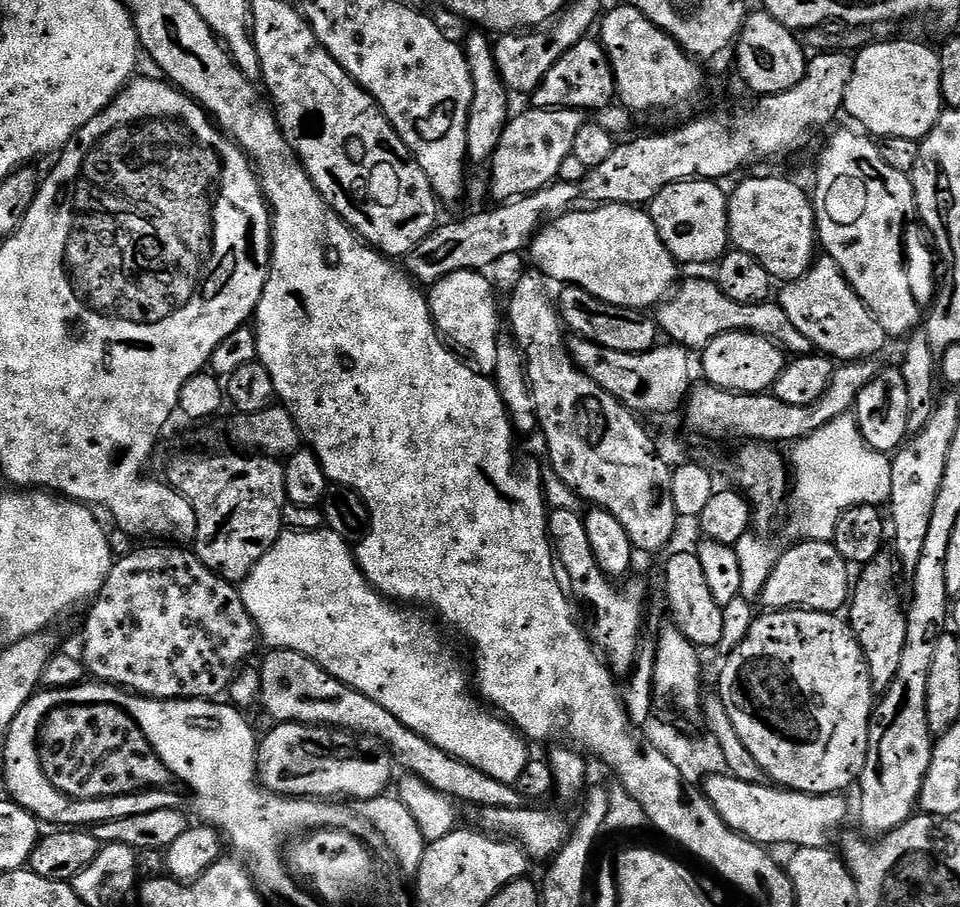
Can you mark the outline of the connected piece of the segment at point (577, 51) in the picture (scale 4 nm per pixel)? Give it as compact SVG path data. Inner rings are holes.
M599 39L579 40L546 74L536 92L531 93L530 104L534 108L579 108L588 114L599 114L604 108L613 107L617 99L616 79L610 58Z

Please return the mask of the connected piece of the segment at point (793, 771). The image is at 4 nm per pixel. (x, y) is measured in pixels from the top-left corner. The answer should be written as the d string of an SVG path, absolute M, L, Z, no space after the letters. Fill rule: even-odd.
M782 608L768 610L748 628L748 633L740 640L740 645L728 656L724 669L720 672L720 688L718 695L723 698L730 720L734 724L738 736L742 738L747 750L757 759L765 774L777 785L793 792L807 792L809 796L830 796L843 793L857 783L866 766L868 757L868 734L874 719L874 689L868 673L868 663L862 654L856 635L851 627L839 615L830 612L811 612L809 608Z

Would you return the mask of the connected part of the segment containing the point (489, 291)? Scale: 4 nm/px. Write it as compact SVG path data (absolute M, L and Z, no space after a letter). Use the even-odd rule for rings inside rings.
M480 270L455 272L431 285L427 298L432 321L436 324L436 330L441 337L451 341L461 353L469 352L472 355L471 363L477 372L492 374L498 366L502 308L501 305L500 308L496 305L496 292L492 289L491 282L484 276L487 275Z

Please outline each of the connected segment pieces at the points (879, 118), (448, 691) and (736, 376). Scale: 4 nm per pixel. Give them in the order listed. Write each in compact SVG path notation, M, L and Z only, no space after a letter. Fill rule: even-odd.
M897 38L889 39L887 42L873 42L866 48L859 49L855 53L854 63L852 65L852 77L850 78L850 86L846 86L846 98L844 99L843 111L849 112L854 119L857 120L859 127L865 133L871 134L876 138L910 138L911 140L923 140L928 132L935 126L942 111L942 101L940 98L940 57L937 49L927 48L924 44L915 44L912 40L896 40Z
M319 530L312 532L304 531L281 531L279 538L274 542L274 546L270 546L270 550L262 557L254 566L254 570L239 585L240 597L246 606L246 610L250 614L250 618L256 624L256 631L259 639L268 643L269 649L285 648L286 650L294 650L298 654L306 654L306 658L310 658L314 662L318 662L318 666L322 666L334 678L338 678L346 686L350 686L354 690L358 690L362 694L366 694L370 698L374 698L374 702L380 703L382 707L388 704L404 704L404 714L397 716L398 721L404 723L410 730L416 731L422 738L428 739L434 746L440 747L446 754L462 758L463 761L472 767L483 769L485 767L492 768L490 778L497 779L498 782L515 785L518 774L522 774L522 766L526 766L530 759L528 753L529 745L526 743L525 737L521 736L507 720L499 715L493 714L486 710L485 705L470 691L470 676L464 673L464 668L460 665L460 660L444 645L444 640L440 637L440 632L428 620L423 620L420 616L415 616L415 611L405 610L403 607L397 606L386 596L381 596L368 579L362 574L353 549L350 547L349 541L342 539L338 533L331 530Z
M727 332L718 334L702 350L700 364L704 367L703 379L727 392L764 394L775 385L786 363L786 353L779 344L756 332Z

